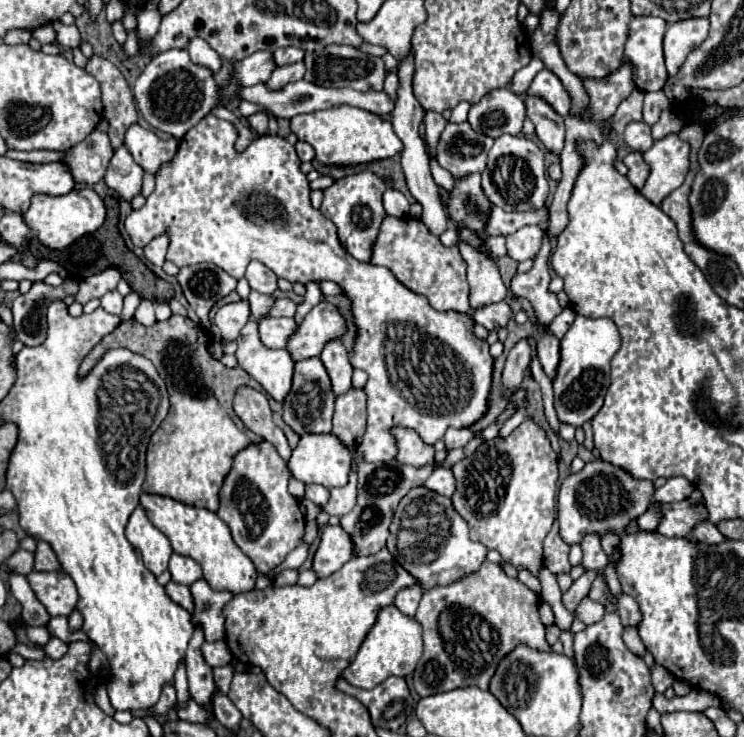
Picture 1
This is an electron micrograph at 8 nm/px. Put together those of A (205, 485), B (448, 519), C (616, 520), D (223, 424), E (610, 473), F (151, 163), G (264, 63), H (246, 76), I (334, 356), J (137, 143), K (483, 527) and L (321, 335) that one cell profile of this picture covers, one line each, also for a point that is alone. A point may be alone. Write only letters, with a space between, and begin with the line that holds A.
A D
B
C E
F J
G H
I
K
L

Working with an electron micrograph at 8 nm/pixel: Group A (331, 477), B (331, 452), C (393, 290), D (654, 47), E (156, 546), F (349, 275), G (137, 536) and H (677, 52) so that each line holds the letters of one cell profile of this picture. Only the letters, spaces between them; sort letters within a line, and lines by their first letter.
A B
C F
D
E G
H

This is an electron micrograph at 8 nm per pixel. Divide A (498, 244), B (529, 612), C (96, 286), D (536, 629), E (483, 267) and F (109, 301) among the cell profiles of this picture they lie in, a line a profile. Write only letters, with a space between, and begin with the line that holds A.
A
B D
C
E
F

